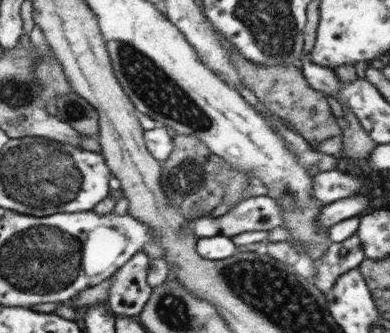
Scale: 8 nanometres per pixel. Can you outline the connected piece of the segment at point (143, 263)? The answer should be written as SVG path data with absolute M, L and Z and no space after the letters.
M144 251L129 258L111 279L106 301L109 311L116 317L137 317L152 293L147 283L150 258Z

